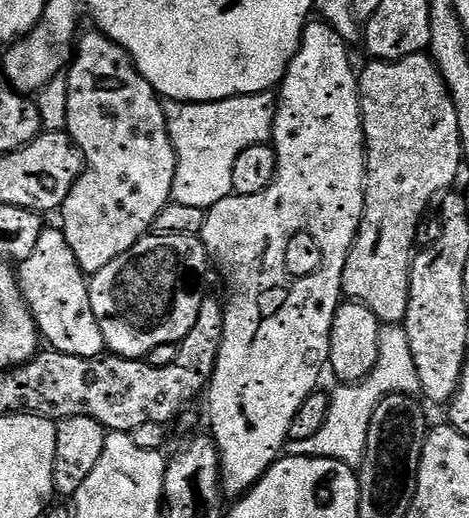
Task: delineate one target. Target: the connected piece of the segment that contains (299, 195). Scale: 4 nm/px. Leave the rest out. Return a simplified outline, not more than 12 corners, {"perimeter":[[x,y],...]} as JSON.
{"perimeter":[[310,20],[263,192],[200,239],[229,302],[207,387],[249,493],[318,389],[365,207],[347,43]]}

